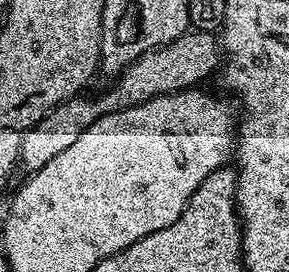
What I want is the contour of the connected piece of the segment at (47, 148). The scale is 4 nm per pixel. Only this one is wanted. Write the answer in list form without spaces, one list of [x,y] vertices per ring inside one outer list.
[[[192,30],[181,38],[176,38],[170,44],[157,46],[144,53],[141,58],[134,60],[121,70],[118,75],[120,83],[109,88],[105,94],[97,98],[84,98],[77,96],[69,98],[67,102],[61,102],[54,107],[47,116],[20,135],[22,148],[20,149],[19,169],[31,172],[42,168],[42,164],[50,164],[58,152],[66,152],[78,136],[94,120],[98,120],[107,114],[113,114],[115,110],[124,110],[128,106],[137,106],[151,98],[157,98],[163,94],[176,94],[180,90],[190,90],[204,84],[214,70],[219,71],[222,66],[222,42],[215,33],[207,30]]]

